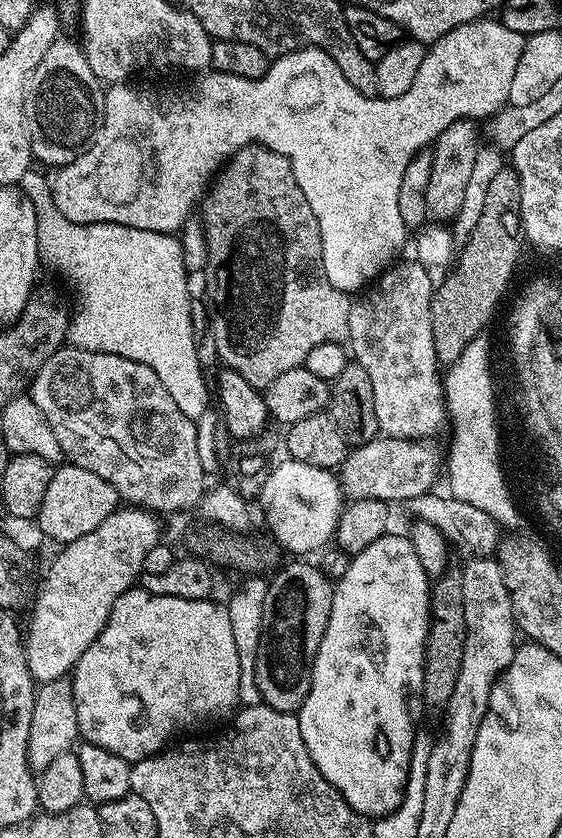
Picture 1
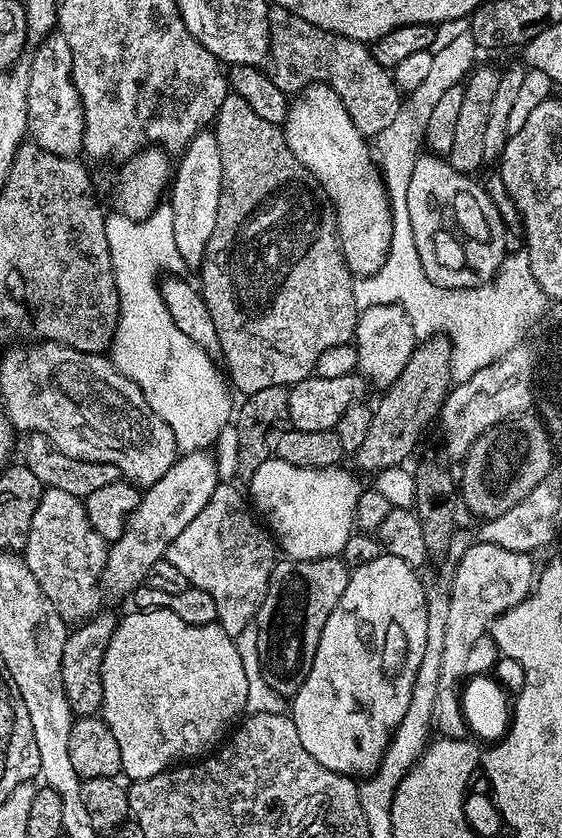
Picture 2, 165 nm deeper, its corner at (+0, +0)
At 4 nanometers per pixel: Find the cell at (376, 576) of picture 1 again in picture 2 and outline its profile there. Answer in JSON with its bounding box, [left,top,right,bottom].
[290,554,428,778]

